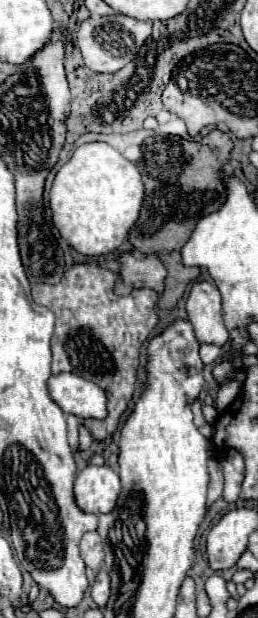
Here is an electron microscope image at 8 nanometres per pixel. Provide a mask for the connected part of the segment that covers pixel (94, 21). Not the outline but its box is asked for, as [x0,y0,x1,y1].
[78,16,152,72]

